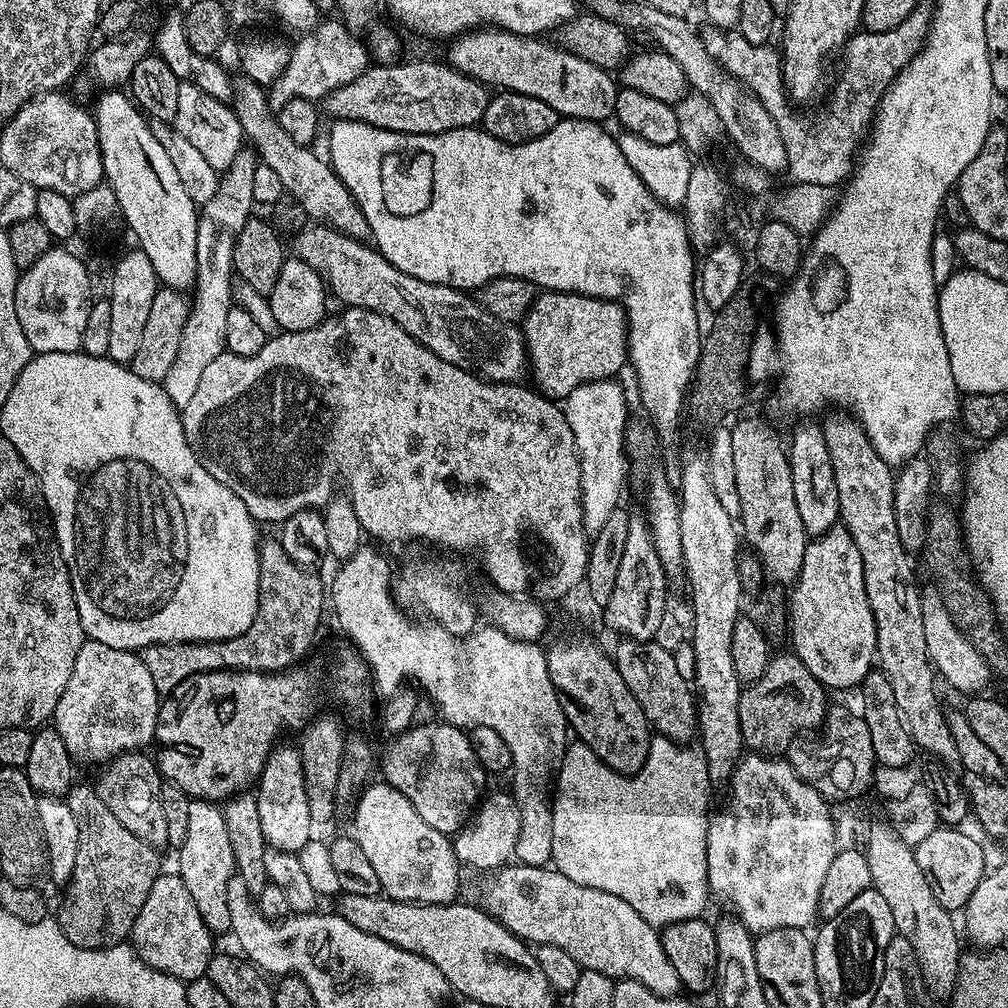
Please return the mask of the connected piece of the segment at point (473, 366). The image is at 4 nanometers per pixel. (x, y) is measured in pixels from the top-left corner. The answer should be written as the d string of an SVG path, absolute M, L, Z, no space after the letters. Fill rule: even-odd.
M319 222L304 228L295 237L299 259L314 266L331 295L350 308L369 308L402 326L410 338L426 346L438 358L475 372L493 384L511 384L526 372L523 331L517 325L499 320L467 291L452 286L422 282L398 270L375 247Z

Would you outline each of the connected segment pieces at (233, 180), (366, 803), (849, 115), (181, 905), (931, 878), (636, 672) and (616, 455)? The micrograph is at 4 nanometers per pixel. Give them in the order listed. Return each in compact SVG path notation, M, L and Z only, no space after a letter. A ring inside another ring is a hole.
M242 150L228 168L223 169L220 185L210 202L199 205L196 225L196 300L191 301L188 321L182 326L182 342L178 342L178 358L166 373L162 386L175 408L183 409L196 393L202 373L209 362L226 351L226 317L234 307L234 246L242 226L253 215L254 170L258 163L255 151Z
M387 782L369 783L368 787L360 793L355 801L356 814L352 818L351 831L354 833L358 846L366 853L370 866L378 873L380 891L392 900L401 900L411 904L450 904L457 899L460 892L460 872L462 865L460 859L454 854L452 840L434 826L428 825L410 806L410 802L394 786Z
M919 11L912 12L908 15L908 17L903 20L901 24L898 26L894 26L890 30L886 30L885 32L869 32L867 30L857 30L848 40L847 44L844 45L842 49L842 55L839 57L840 60L840 77L836 80L836 85L832 88L832 101L829 102L828 105L824 108L824 113L821 114L817 120L807 120L804 116L795 116L792 113L793 105L790 103L790 97L784 86L784 73L782 71L782 56L779 51L776 52L772 49L772 46L768 44L755 44L754 42L746 42L746 38L742 38L739 34L739 31L736 30L708 30L712 32L705 31L703 33L704 44L710 50L710 54L712 57L718 61L727 72L730 73L734 78L738 78L743 82L743 84L748 87L748 89L753 92L756 97L760 99L762 102L762 106L766 106L766 110L770 110L770 114L776 120L776 125L778 126L778 130L782 134L782 142L786 146L786 158L788 159L788 167L786 169L787 175L792 175L791 178L795 183L798 184L813 184L814 186L822 186L823 188L832 190L835 189L835 184L837 186L843 185L845 181L847 181L848 177L852 174L852 169L854 167L854 161L858 156L858 149L861 147L862 141L867 137L871 126L872 126L872 118L876 115L876 108L880 104L880 99L884 96L885 90L896 81L896 76L900 73L901 70L907 66L908 63L916 57L920 53L920 47L923 46L925 40L928 39L928 22L929 17L927 15L920 16L921 13Z
M161 874L150 886L150 894L132 927L130 943L138 955L154 970L191 982L207 973L214 954L212 940L214 933L202 922L202 914L198 914L198 906L194 906L194 898L190 898L190 890L186 890L179 874Z
M938 826L934 834L914 846L918 867L921 868L922 874L926 874L926 882L930 882L934 898L938 898L944 909L953 914L966 907L967 900L986 873L983 846L974 837L960 831L964 830L956 826Z
M656 640L619 641L614 651L616 669L622 674L622 682L630 686L630 694L638 698L638 706L646 714L653 733L665 736L675 744L688 744L698 732L698 704L694 699L690 680L678 670L671 647L663 648Z
M615 379L595 380L586 382L568 396L563 397L562 407L566 414L566 422L570 422L570 430L576 439L576 449L580 455L580 509L584 515L584 528L589 534L602 530L606 518L614 514L614 510L621 507L620 495L624 492L624 478L628 474L630 457L626 451L626 429L628 421L628 400L624 397L624 388Z

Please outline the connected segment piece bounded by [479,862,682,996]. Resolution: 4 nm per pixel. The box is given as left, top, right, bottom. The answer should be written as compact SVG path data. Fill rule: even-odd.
M519 862L493 871L485 880L488 881L480 888L481 901L479 900L484 911L489 912L499 924L506 926L529 945L558 946L566 950L566 954L570 954L570 958L574 958L574 962L578 962L581 969L606 974L611 976L613 981L633 980L659 996L675 996L681 991L678 970L670 966L670 958L666 958L666 950L657 929L617 895L591 889L590 886L578 886L578 882L570 882L566 874L551 867L526 866Z

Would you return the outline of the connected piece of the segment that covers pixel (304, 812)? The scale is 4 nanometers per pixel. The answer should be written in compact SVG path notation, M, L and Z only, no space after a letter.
M273 747L263 770L260 772L258 787L255 789L258 815L262 822L262 834L269 849L277 852L299 854L302 846L313 839L314 823L306 794L306 778L303 776L303 760L299 747Z

